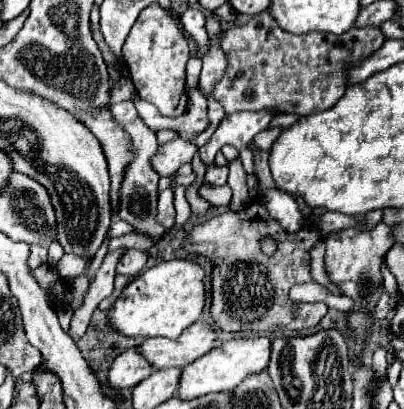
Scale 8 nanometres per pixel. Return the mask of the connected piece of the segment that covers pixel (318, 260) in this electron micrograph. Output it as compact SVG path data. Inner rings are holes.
M321 239L321 243L317 243L310 253L310 266L311 266L311 275L315 282L318 282L330 289L330 291L335 295L342 295L339 288L332 283L326 270L325 270L325 250L326 244L325 240Z

